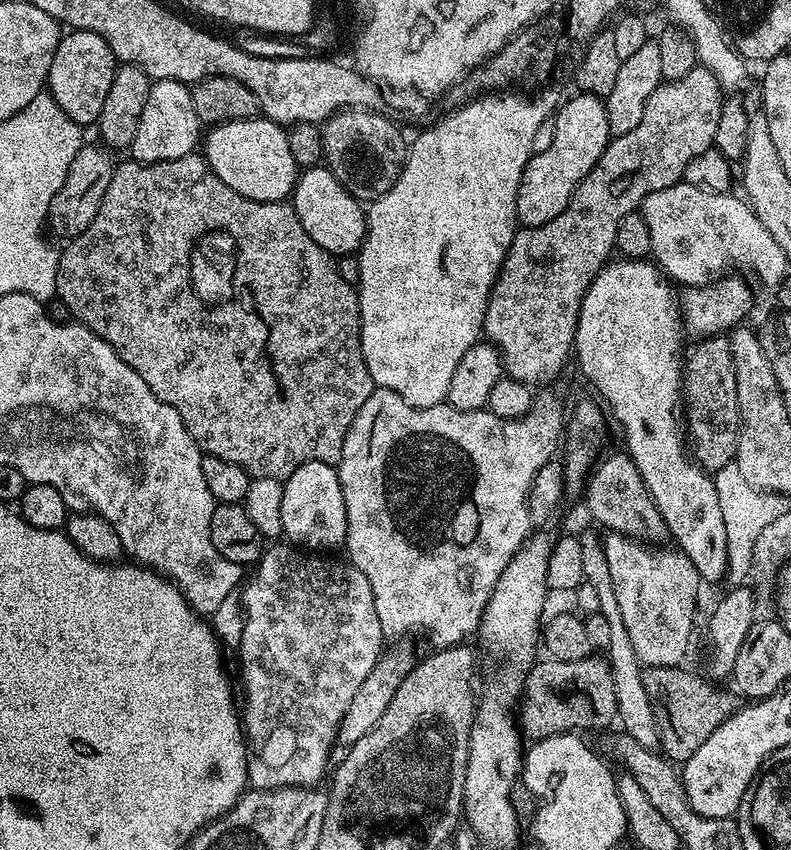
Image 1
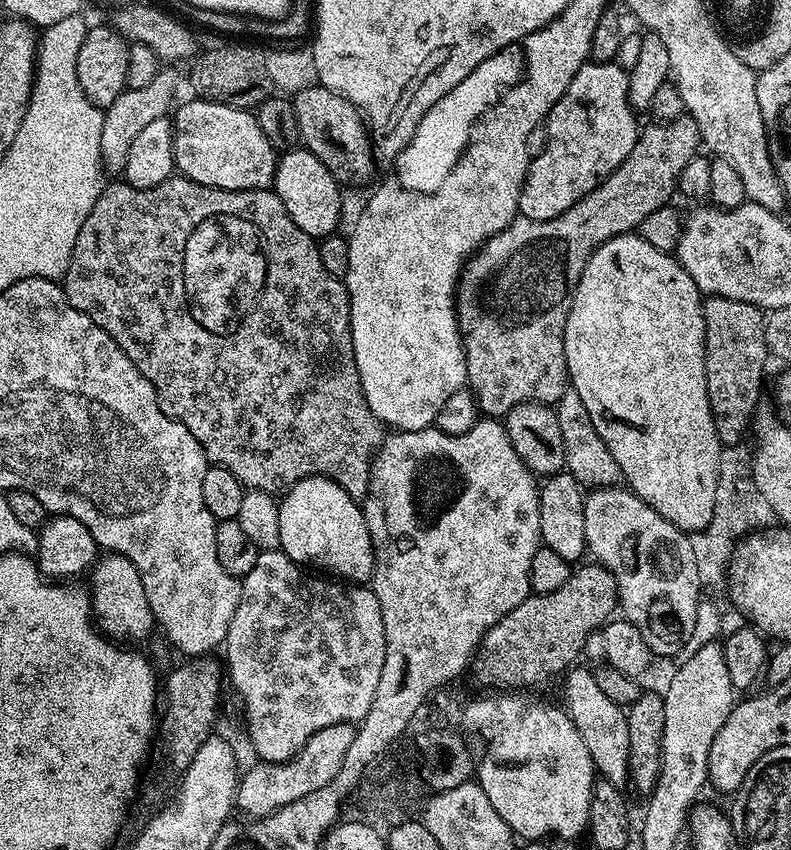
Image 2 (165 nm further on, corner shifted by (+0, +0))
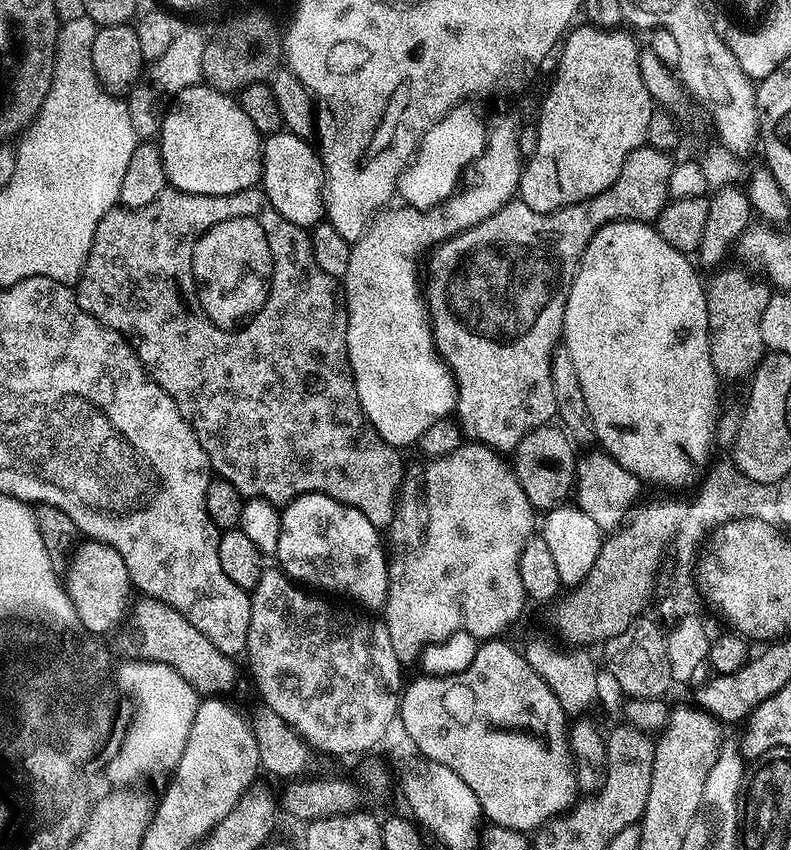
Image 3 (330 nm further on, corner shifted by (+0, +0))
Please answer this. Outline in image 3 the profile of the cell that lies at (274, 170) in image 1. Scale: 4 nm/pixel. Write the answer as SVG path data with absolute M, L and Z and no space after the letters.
M201 82L174 97L160 123L158 143L164 173L175 191L225 196L255 188L264 170L262 134L242 114L239 99Z

